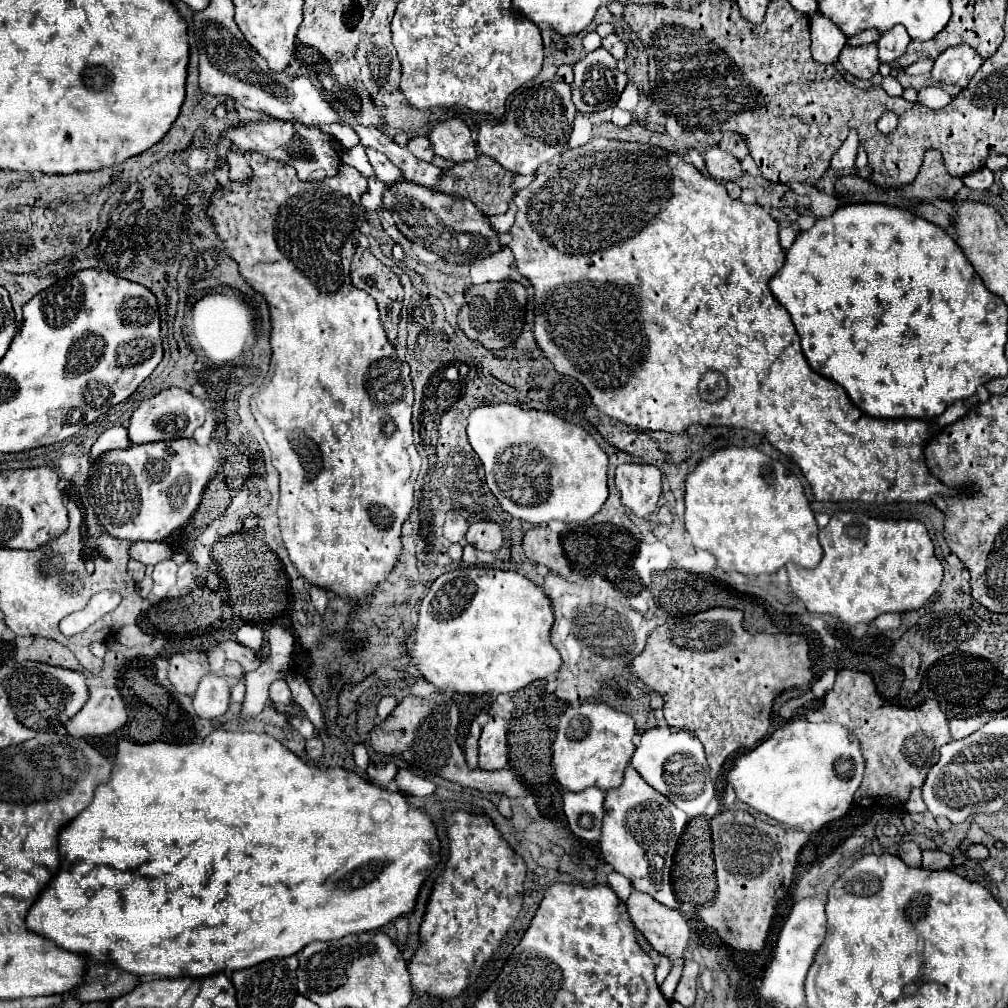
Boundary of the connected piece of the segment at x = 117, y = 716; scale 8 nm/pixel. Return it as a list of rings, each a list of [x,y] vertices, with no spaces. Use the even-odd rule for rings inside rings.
[[[92,686],[82,710],[66,722],[72,736],[104,736],[122,728],[128,720],[128,710],[116,686]]]

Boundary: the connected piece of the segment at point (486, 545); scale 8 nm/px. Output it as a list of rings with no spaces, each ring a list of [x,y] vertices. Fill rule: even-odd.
[[[474,522],[466,532],[466,542],[482,552],[498,552],[502,546],[502,532],[496,522]]]

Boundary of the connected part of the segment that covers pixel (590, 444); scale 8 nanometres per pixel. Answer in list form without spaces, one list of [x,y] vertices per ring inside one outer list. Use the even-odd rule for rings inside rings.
[[[512,404],[480,406],[472,410],[472,414],[468,416],[466,434],[468,434],[470,446],[474,448],[474,452],[484,464],[484,472],[488,480],[486,488],[490,488],[492,496],[498,496],[500,510],[506,510],[510,516],[518,520],[526,520],[532,524],[542,524],[550,520],[582,522],[592,518],[608,498],[608,488],[606,488],[608,454],[598,446],[598,442],[584,428],[564,422],[562,418],[556,418],[550,412],[522,410]],[[532,444],[534,444],[534,460],[531,458]],[[512,450],[513,456],[518,456],[518,460],[514,458],[514,462],[510,460]]]

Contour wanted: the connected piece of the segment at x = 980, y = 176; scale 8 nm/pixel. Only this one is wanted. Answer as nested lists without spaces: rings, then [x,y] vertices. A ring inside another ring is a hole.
[[[982,168],[972,174],[966,174],[962,180],[964,180],[964,186],[972,190],[986,190],[992,184],[992,172],[988,168]]]

